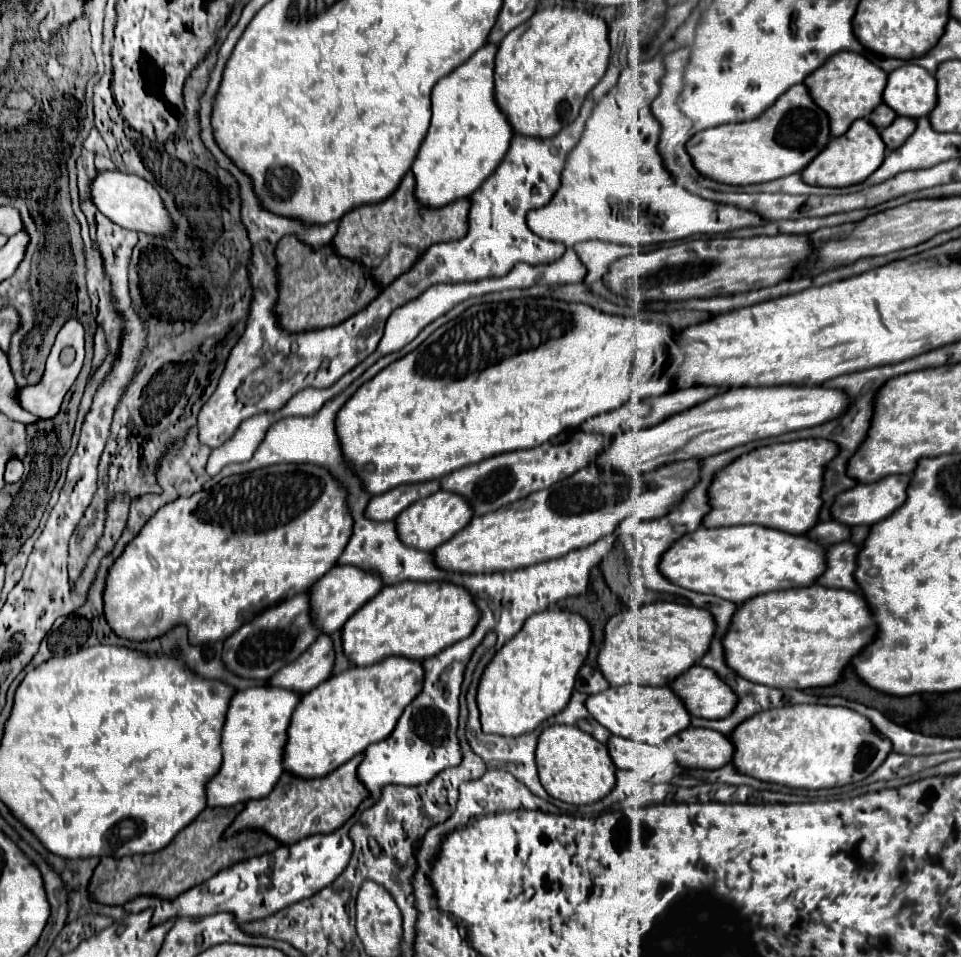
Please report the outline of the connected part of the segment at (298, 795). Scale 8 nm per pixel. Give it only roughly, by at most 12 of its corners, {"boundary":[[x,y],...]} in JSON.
{"boundary":[[363,754],[323,778],[285,772],[227,834],[295,844],[341,828],[369,798]]}

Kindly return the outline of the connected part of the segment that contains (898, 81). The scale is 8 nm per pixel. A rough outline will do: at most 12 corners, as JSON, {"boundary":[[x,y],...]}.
{"boundary":[[905,64],[889,74],[883,102],[899,116],[927,116],[935,76]]}

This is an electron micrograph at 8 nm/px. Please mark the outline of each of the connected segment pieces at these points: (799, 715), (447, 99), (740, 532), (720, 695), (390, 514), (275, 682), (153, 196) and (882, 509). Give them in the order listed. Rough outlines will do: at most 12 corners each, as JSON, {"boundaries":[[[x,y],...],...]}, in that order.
{"boundaries":[[[765,710],[733,766],[791,788],[865,780],[893,744],[855,710]],[[485,44],[431,92],[421,204],[471,196],[515,136]],[[699,528],[661,558],[673,584],[743,604],[813,586],[825,546]],[[705,666],[671,684],[691,716],[725,718],[737,694]],[[441,480],[425,486],[397,486],[373,496],[371,520],[395,520],[413,502],[441,490]],[[331,636],[319,640],[271,686],[309,692],[325,682],[335,666]],[[97,174],[95,206],[115,224],[167,238],[175,224],[145,178]],[[907,474],[857,484],[835,498],[845,526],[873,524],[905,504]]]}

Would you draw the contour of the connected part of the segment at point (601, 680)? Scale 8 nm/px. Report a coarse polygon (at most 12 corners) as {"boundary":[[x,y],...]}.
{"boundary":[[585,664],[579,670],[575,690],[599,694],[609,682],[599,670]]}

